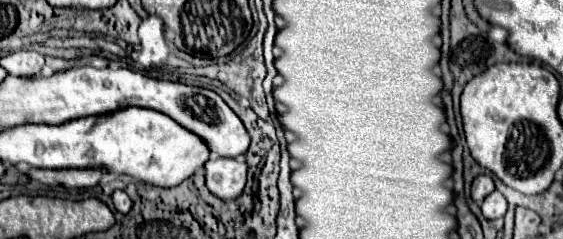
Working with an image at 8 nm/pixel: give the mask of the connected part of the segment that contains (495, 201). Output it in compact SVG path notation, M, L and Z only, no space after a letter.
M492 191L488 195L488 199L482 201L482 213L484 213L486 219L504 217L506 209L508 209L508 201L506 201L506 197L500 191Z

